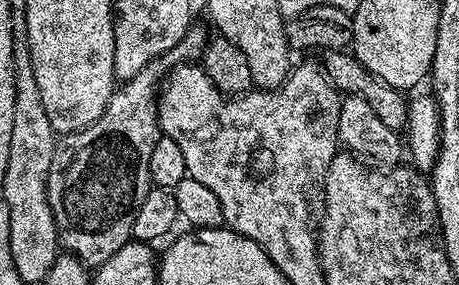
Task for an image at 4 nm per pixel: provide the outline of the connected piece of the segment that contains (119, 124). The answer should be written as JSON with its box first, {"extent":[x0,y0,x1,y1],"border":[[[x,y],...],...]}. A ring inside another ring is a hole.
{"extent":[47,27,207,267],"border":[[[190,27],[185,33],[185,38],[175,47],[171,47],[171,51],[147,63],[147,67],[143,67],[139,75],[114,88],[103,115],[99,115],[99,119],[91,123],[91,127],[78,133],[64,134],[63,143],[58,144],[47,179],[47,199],[55,215],[60,248],[66,254],[79,258],[82,265],[96,267],[107,263],[107,259],[111,259],[111,255],[115,255],[119,247],[129,244],[133,235],[135,211],[139,211],[139,203],[143,203],[151,188],[149,179],[151,151],[157,140],[163,136],[161,124],[157,122],[159,90],[173,66],[196,62],[206,44],[207,33],[197,27]]]}

